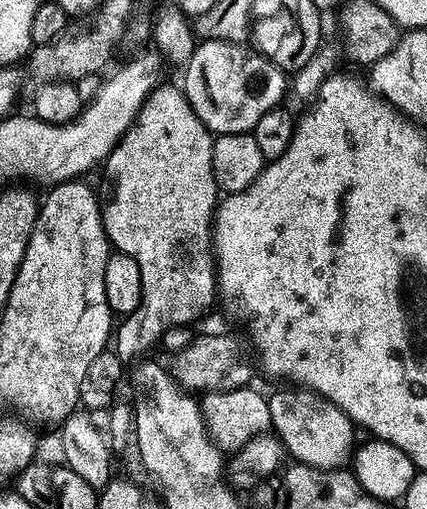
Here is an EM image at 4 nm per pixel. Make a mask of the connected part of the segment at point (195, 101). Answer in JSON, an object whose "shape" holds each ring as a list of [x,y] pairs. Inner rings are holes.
{"shape":[[[208,39],[197,43],[183,74],[183,92],[192,110],[213,135],[249,133],[260,116],[283,101],[284,90],[286,94],[288,88],[285,71],[243,43]]]}

